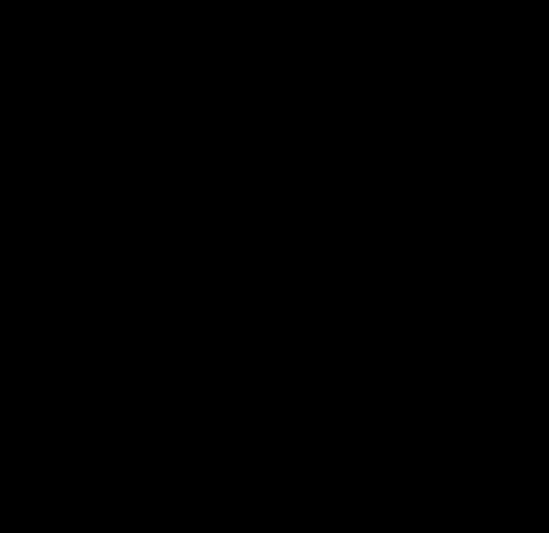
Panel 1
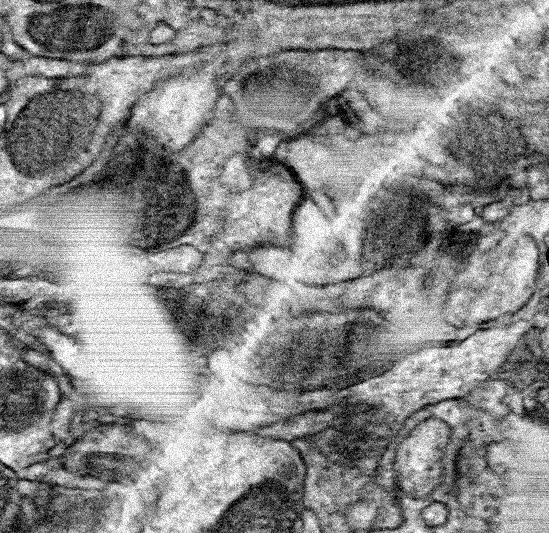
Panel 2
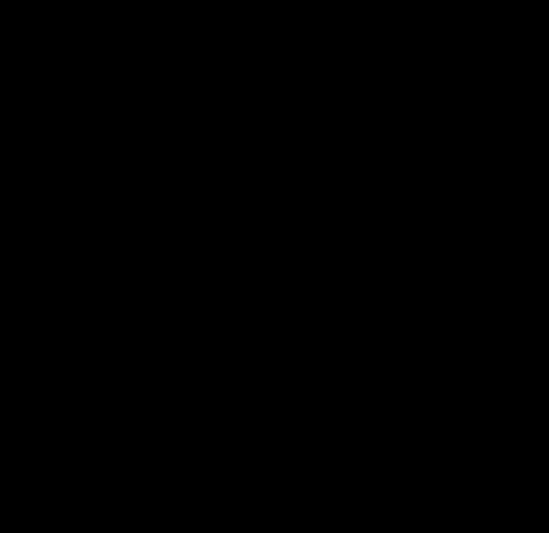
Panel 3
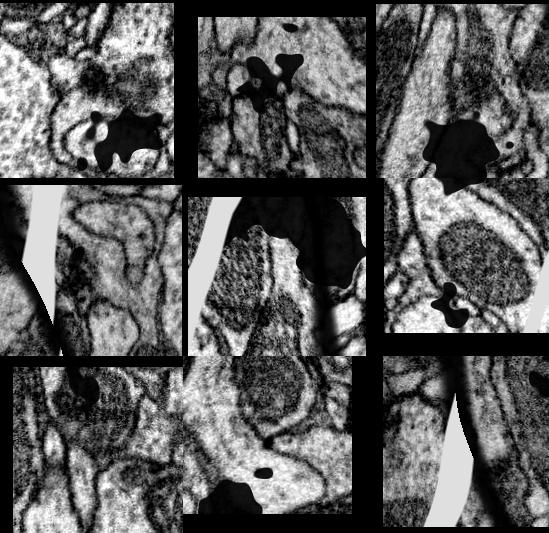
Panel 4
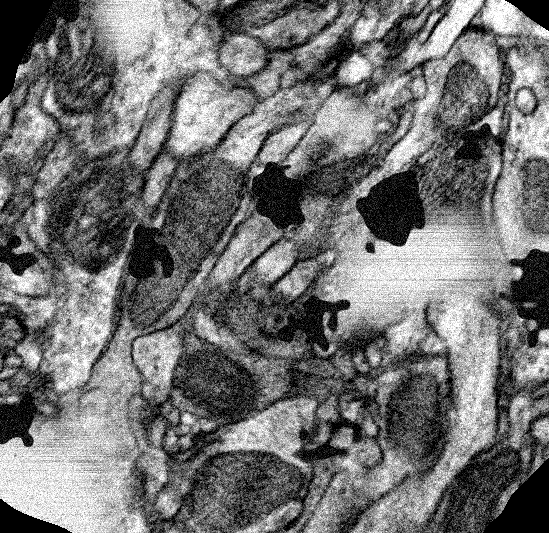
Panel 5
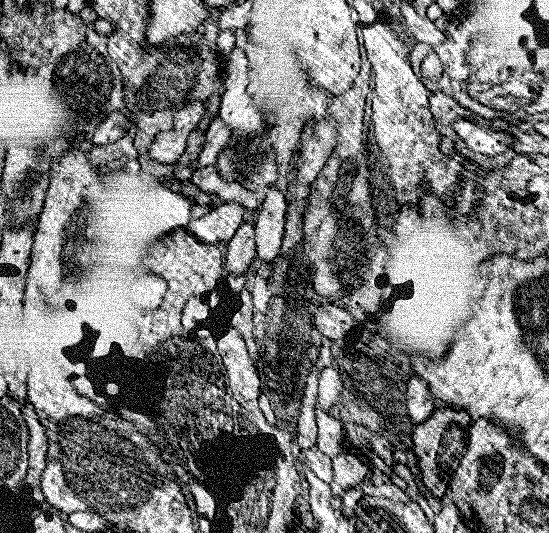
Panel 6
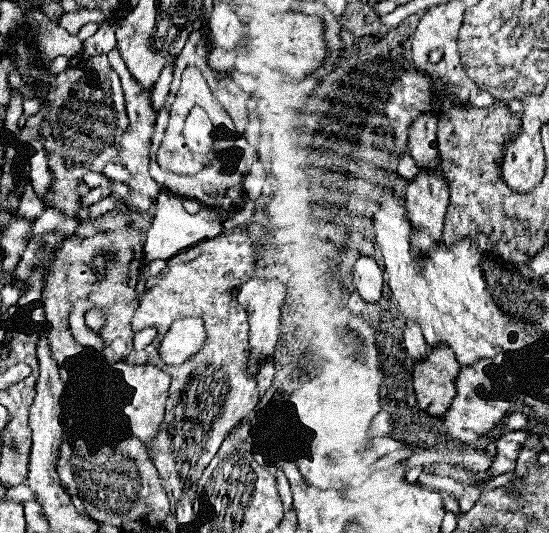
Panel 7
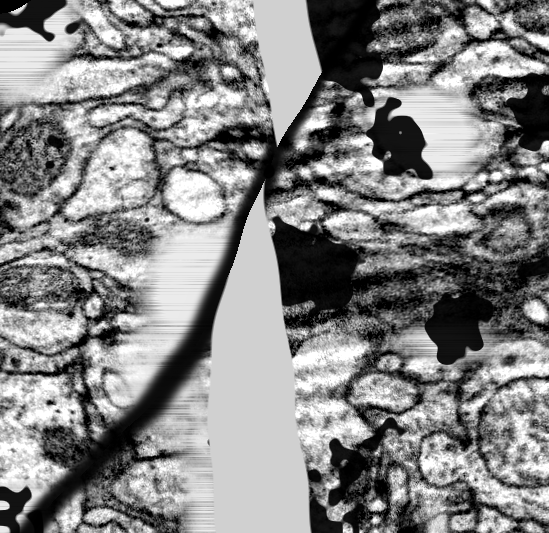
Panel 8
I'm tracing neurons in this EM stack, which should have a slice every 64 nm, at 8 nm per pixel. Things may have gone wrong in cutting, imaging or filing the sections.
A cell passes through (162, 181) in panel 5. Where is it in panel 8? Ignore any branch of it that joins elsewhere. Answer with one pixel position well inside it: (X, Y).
(390, 364)

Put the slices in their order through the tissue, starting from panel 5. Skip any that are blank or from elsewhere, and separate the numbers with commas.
5, 4, 2, 6, 7, 8

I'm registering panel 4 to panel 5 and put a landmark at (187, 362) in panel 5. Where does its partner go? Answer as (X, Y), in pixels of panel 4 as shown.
(86, 350)

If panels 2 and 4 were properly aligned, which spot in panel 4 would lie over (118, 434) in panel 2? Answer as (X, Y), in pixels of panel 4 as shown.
(241, 103)

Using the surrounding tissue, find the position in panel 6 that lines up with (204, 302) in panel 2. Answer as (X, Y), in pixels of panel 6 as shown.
(268, 330)

